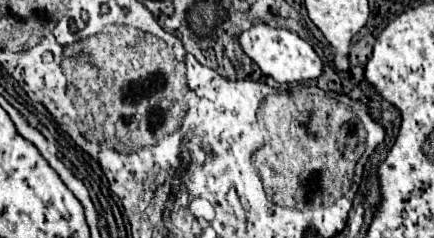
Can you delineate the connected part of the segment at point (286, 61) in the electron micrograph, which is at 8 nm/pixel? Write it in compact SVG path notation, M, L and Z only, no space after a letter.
M256 22L248 30L238 34L238 42L240 42L244 54L250 56L260 66L262 72L266 76L272 76L280 84L312 80L312 78L318 78L324 72L324 62L316 54L316 50L306 40L302 40L298 34L294 34L290 30L270 28L264 22Z

